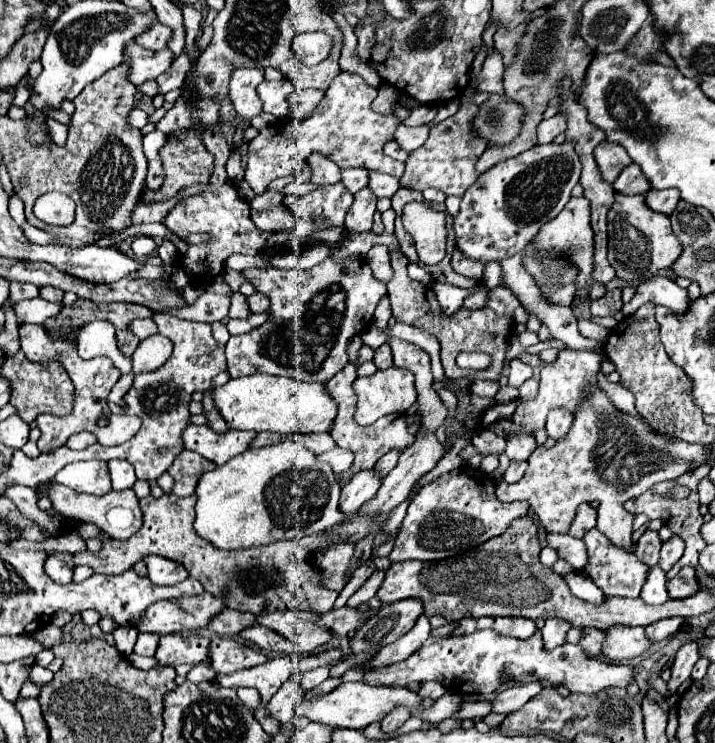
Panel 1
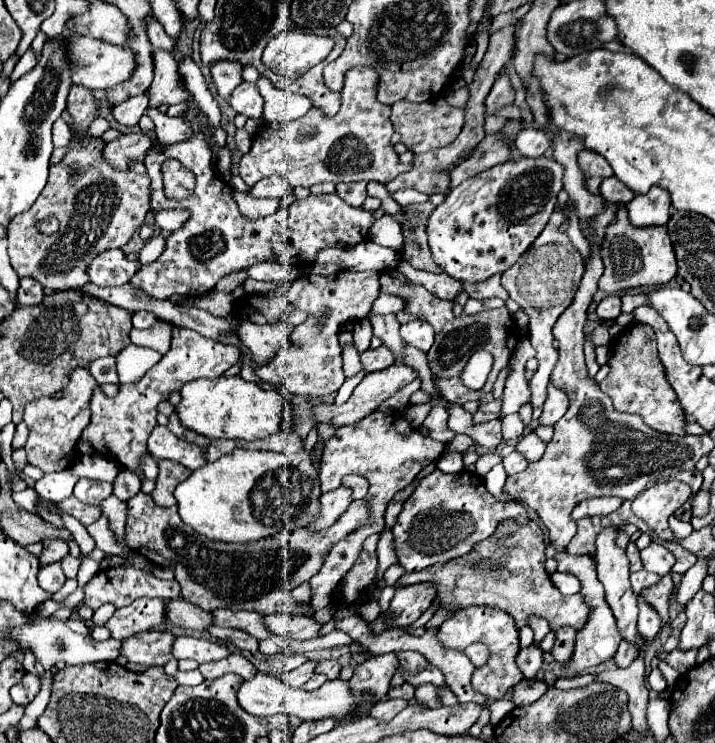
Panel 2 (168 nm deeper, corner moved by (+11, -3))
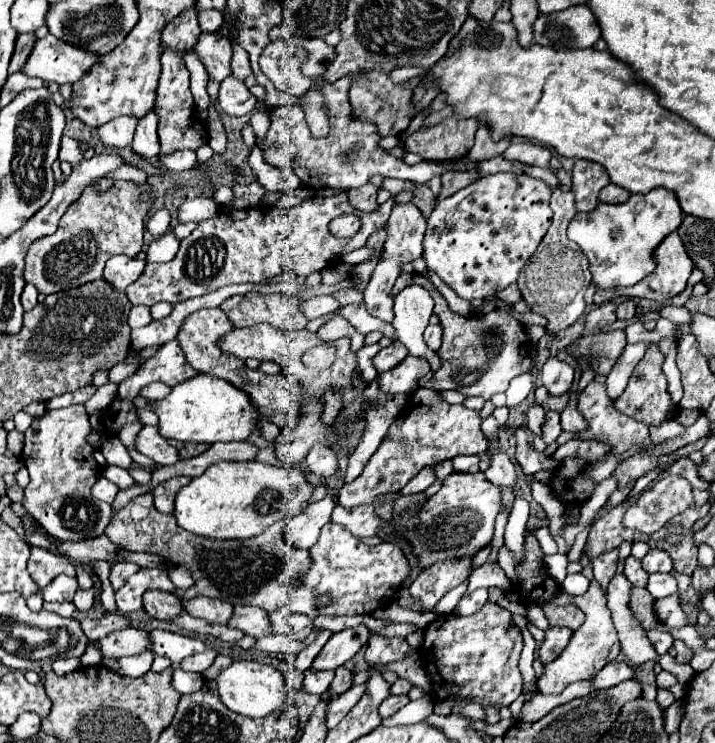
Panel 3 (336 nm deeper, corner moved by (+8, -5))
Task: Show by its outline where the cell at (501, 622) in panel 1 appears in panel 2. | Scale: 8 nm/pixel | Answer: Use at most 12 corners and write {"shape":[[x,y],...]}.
{"shape":[[496,607],[458,611],[440,625],[446,649],[484,643],[472,687],[502,699],[524,677],[518,629]]}

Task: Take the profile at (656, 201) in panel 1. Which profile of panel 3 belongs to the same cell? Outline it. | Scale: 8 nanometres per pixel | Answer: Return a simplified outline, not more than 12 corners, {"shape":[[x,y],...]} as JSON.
{"shape":[[657,187],[577,213],[567,235],[597,289],[635,285],[681,225]]}

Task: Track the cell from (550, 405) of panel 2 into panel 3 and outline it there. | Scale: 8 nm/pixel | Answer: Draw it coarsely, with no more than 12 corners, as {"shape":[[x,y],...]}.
{"shape":[[555,357],[541,369],[551,397],[569,391],[575,371]]}

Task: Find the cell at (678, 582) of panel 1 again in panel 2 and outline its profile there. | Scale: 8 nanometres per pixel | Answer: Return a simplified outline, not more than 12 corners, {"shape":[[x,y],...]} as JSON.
{"shape":[[672,579],[640,591],[642,599],[668,623]]}

